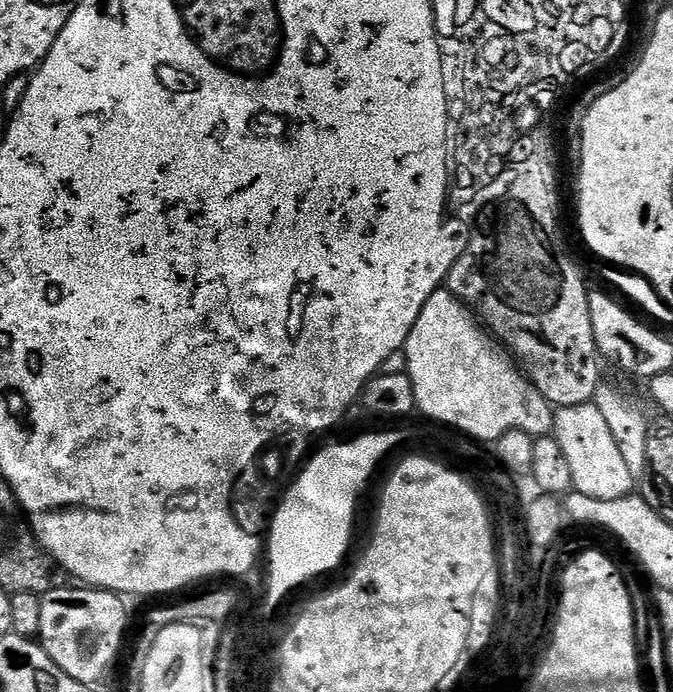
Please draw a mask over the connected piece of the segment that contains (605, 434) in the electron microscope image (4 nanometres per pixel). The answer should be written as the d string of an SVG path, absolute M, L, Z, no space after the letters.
M596 403L556 408L554 435L558 446L562 446L562 454L566 454L566 462L570 462L572 487L575 491L603 500L633 495L634 481L614 442L609 424L602 418L602 411L598 410Z

